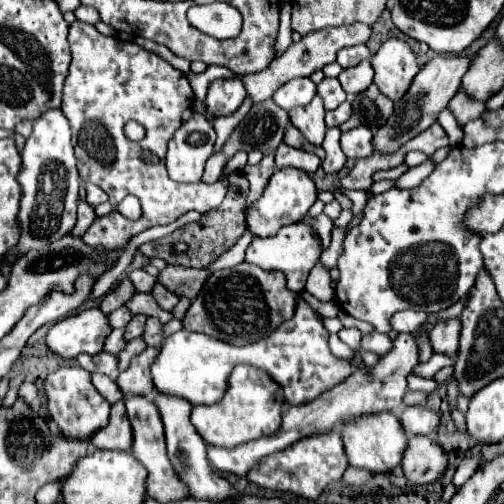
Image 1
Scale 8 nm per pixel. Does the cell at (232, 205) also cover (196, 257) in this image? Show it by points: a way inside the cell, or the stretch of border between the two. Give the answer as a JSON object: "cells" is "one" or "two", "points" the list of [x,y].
{"cells":"one","points":[[232,216],[208,246]]}

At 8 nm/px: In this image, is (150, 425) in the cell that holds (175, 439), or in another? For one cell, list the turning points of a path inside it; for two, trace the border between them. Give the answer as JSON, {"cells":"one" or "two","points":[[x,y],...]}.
{"cells":"two","points":[[153,396],[165,429],[167,458],[171,461],[171,466],[174,466],[175,474],[178,474],[178,477],[189,487],[191,498]]}

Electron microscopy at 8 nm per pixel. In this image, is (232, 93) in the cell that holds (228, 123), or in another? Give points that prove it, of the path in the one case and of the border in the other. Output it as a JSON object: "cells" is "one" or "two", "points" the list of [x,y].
{"cells":"two","points":[[215,118],[228,116],[237,112],[238,107],[242,106],[242,103],[247,96]]}

